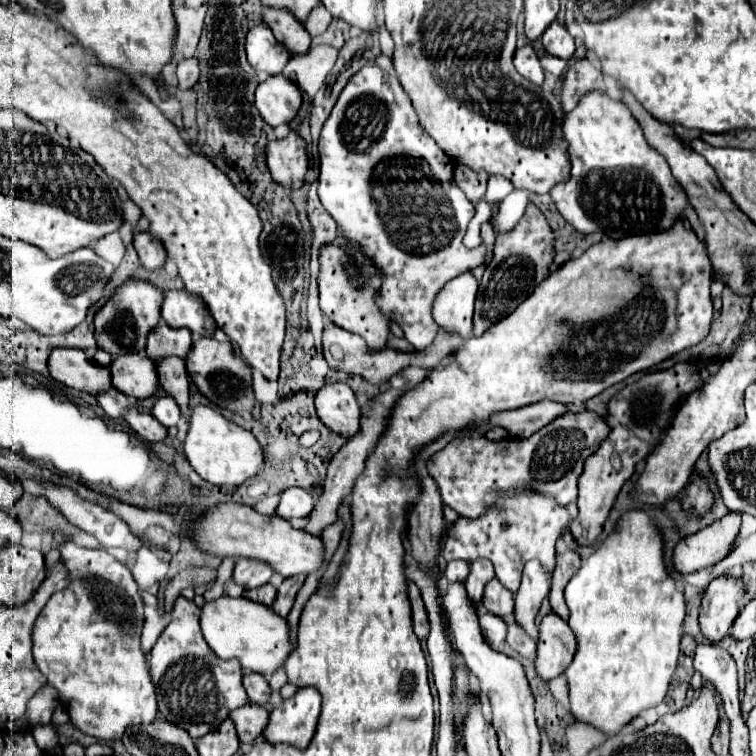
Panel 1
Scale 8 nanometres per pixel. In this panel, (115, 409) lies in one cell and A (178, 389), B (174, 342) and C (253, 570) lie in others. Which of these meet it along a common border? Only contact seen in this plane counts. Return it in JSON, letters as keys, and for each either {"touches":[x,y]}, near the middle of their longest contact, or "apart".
{"A":"apart","B":"apart","C":"apart"}

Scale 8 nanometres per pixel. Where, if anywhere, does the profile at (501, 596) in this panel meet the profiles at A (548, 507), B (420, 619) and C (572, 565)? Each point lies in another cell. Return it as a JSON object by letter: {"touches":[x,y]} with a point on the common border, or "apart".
{"A":{"touches":[504,586]},"B":"apart","C":"apart"}

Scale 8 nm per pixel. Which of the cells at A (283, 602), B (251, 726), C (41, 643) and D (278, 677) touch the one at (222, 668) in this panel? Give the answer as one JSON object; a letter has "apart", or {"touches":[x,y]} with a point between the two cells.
{"A":"apart","B":{"touches":[236,709]},"C":{"touches":[152,681]},"D":"apart"}

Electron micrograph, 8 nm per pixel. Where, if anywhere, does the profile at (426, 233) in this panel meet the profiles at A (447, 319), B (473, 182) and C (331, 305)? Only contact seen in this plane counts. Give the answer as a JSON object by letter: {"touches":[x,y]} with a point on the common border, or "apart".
{"A":{"touches":[438,291]},"B":{"touches":[460,189]},"C":{"touches":[376,268]}}

